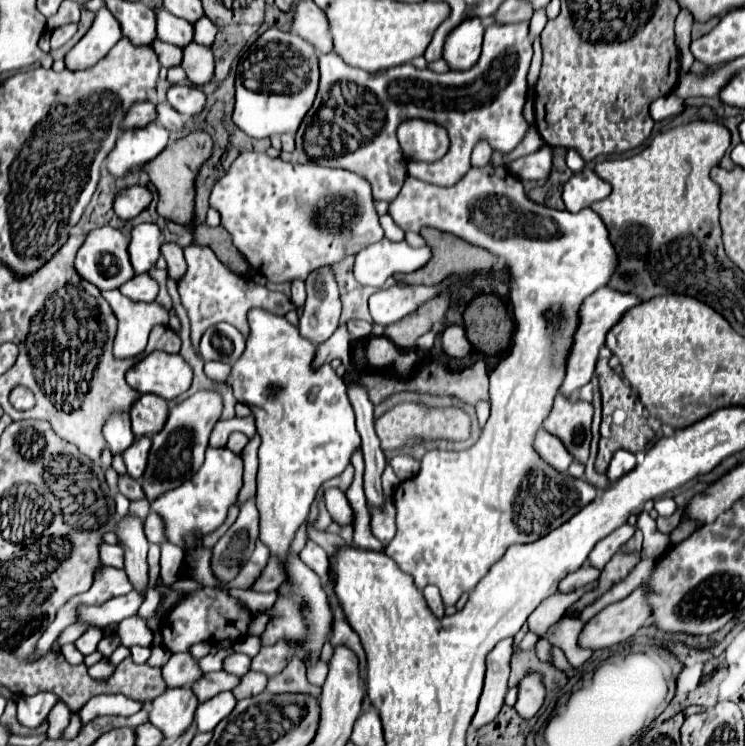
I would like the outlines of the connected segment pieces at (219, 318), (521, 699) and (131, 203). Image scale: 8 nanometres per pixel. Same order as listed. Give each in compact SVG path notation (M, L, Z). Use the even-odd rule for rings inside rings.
M191 244L183 252L185 252L185 260L187 260L187 272L179 280L177 286L179 286L181 302L187 308L187 314L189 314L189 320L191 320L193 346L199 344L203 332L209 326L215 326L219 322L233 324L247 338L249 336L247 312L253 310L253 308L263 308L263 310L277 314L277 316L285 316L287 312L295 310L293 302L285 294L271 292L271 290L267 290L265 286L261 286L253 280L245 280L245 278L229 272L207 246Z
M537 674L527 676L519 682L515 710L519 712L519 716L531 718L541 708L543 698L545 698L545 686L541 684L541 676L537 676Z
M131 186L131 188L125 188L115 198L113 208L121 220L131 220L139 216L143 210L147 210L151 200L153 200L153 194L145 186Z

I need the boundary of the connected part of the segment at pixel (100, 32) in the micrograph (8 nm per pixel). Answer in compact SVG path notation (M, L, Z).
M101 8L95 16L89 32L73 46L73 50L65 56L69 70L85 70L97 64L119 40L123 38L117 18L109 14L107 8Z

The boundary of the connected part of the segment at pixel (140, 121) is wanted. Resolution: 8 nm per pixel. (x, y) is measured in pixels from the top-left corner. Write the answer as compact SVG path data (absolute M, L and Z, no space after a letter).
M139 102L131 106L129 114L125 116L125 126L127 128L143 128L149 126L149 122L157 120L157 108L153 102Z

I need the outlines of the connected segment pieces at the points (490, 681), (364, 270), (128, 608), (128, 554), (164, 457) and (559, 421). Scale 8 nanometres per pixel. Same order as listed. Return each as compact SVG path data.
M513 638L501 640L493 652L487 656L487 674L485 674L485 688L479 698L477 712L473 716L471 726L479 728L489 724L501 710L503 698L507 692L507 680L509 680L509 662L511 662L511 644Z
M387 238L363 248L355 256L355 278L361 286L381 288L387 278L393 274L409 274L419 270L429 262L431 250L429 246L411 248L405 240L403 242L389 242Z
M137 592L111 598L101 606L77 606L77 622L103 630L109 624L119 624L123 618L137 614L143 598Z
M131 516L119 520L117 536L119 536L119 544L125 550L125 572L133 588L145 594L149 584L149 566L147 566L149 542L143 534L143 522Z
M201 390L171 408L163 430L151 438L153 446L149 452L149 464L139 480L139 484L145 490L145 498L149 502L159 498L163 492L187 482L201 468L211 430L219 422L221 412L223 412L223 398L219 390Z
M557 396L549 418L543 428L563 440L573 458L581 464L589 458L593 406L583 400L571 400L567 396Z

